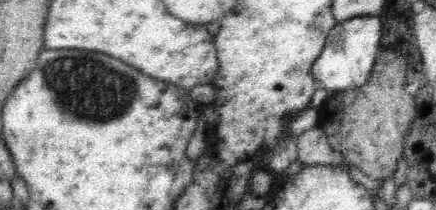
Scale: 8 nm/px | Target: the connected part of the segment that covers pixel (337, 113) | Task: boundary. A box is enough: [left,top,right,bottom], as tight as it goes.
[318,51,418,180]

